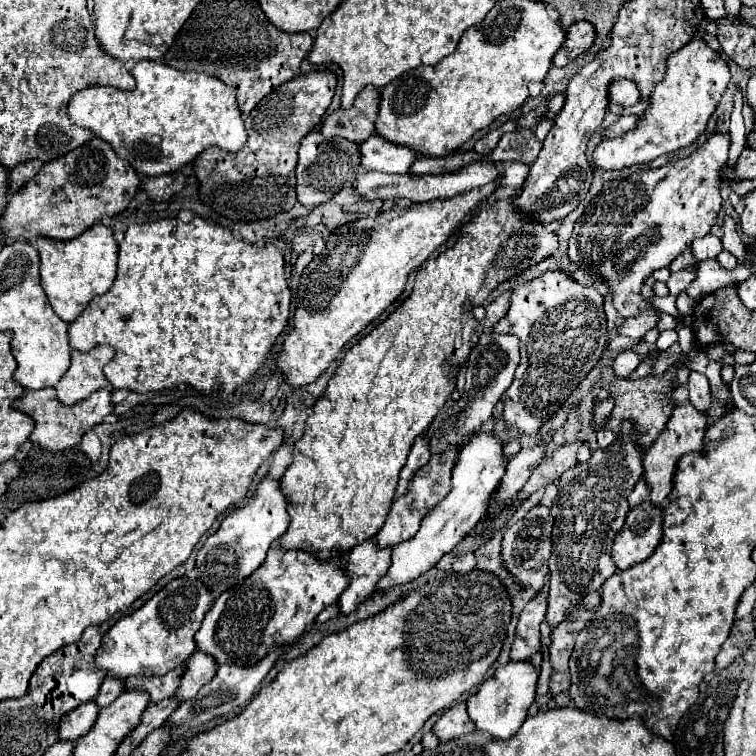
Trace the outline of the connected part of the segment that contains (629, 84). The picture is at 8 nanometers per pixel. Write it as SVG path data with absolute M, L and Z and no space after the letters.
M618 80L610 86L610 102L622 104L624 108L636 104L640 100L640 90L632 80Z

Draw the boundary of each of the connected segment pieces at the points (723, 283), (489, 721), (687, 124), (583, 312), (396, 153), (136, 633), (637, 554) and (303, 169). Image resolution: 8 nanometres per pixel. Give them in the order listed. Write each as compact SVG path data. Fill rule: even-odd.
M746 254L746 262L742 266L736 266L734 270L724 270L718 260L704 260L700 262L698 266L698 276L696 280L688 286L688 294L694 298L694 300L702 300L706 294L712 294L720 288L726 288L726 286L734 286L738 282L744 282L746 278L752 276L750 272L750 266L752 266L752 260L754 256L752 254Z
M510 660L508 664L500 666L494 676L490 676L476 694L468 698L468 714L470 720L476 724L478 730L488 732L496 738L510 738L518 732L522 722L526 720L528 708L534 704L536 698L536 684L538 684L540 670L532 666L532 660Z
M692 38L686 48L668 58L666 78L654 86L648 108L640 114L634 130L628 130L620 138L602 140L594 152L594 164L600 170L622 170L626 166L652 162L654 158L686 148L698 140L706 130L710 116L714 114L726 86L730 82L728 64L700 38Z
M562 270L546 272L540 278L534 278L532 282L526 282L514 288L510 310L492 330L516 334L522 342L520 346L522 360L516 368L516 378L502 396L504 422L508 428L518 428L520 432L534 436L538 434L538 428L562 406L562 402L570 396L570 392L580 384L580 380L584 380L584 376L600 360L608 340L604 298L594 286L582 286Z
M372 134L360 144L360 164L366 170L404 174L414 164L414 154L400 146L390 146L390 142L382 142L376 134Z
M186 576L174 578L142 608L120 618L106 632L102 646L96 654L98 668L114 672L114 676L122 680L142 674L166 674L166 670L180 666L196 650L194 634L198 632L198 626L212 604L214 598L200 580L188 580Z
M642 502L628 512L626 524L618 538L614 538L610 552L618 570L640 564L654 554L662 540L662 520L662 508L654 506L652 502Z
M312 130L298 148L298 166L296 166L296 194L298 194L298 202L306 208L314 208L320 206L328 200L332 200L332 196L342 190L348 188L354 178L358 176L358 144L346 142L344 138L334 138L330 142L326 142L326 138L322 138L316 130Z

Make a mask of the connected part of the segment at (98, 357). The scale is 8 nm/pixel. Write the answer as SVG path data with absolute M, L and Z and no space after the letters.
M96 346L86 354L78 354L72 350L72 364L62 380L56 384L58 402L64 406L72 406L88 398L92 392L102 390L108 386L102 368L112 360L114 348L110 346Z

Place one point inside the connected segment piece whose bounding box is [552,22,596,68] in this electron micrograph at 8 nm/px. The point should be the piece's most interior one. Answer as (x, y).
(579, 38)

